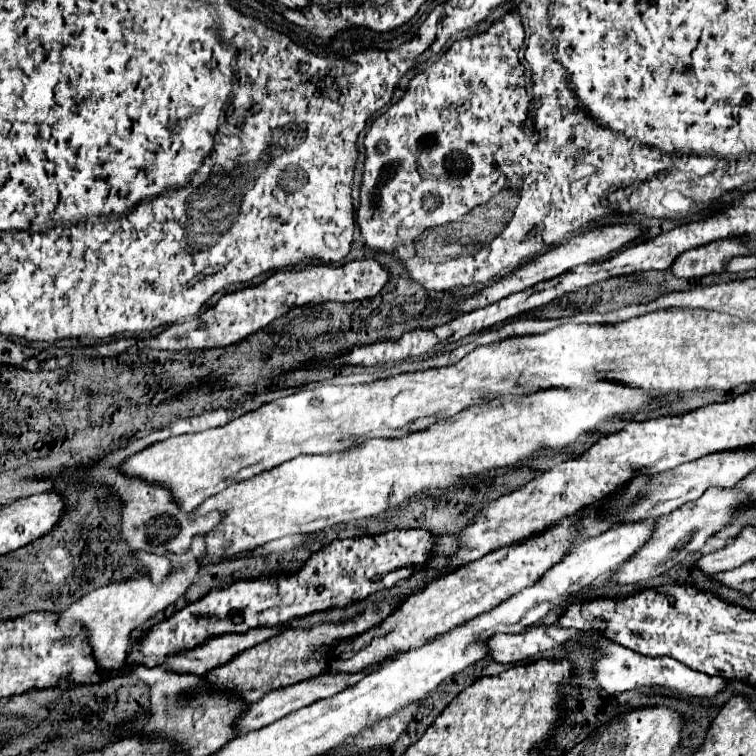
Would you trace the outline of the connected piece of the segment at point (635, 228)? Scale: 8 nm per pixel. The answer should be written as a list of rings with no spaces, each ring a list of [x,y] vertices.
[[[629,223],[629,225],[607,225],[607,227],[601,227],[601,229],[589,231],[589,233],[585,233],[585,235],[573,237],[573,239],[569,239],[567,243],[563,243],[563,245],[551,249],[549,253],[537,257],[533,263],[521,267],[517,273],[507,275],[507,277],[499,279],[497,283],[485,287],[479,295],[473,295],[473,297],[469,297],[469,299],[459,301],[459,303],[453,307],[453,311],[467,313],[467,311],[473,311],[473,309],[481,309],[481,307],[485,307],[485,305],[489,305],[489,303],[495,303],[495,301],[499,301],[499,299],[505,299],[505,297],[517,293],[517,291],[529,289],[529,287],[533,287],[533,285],[539,283],[539,281],[553,279],[553,277],[557,277],[557,275],[561,275],[561,273],[565,273],[565,271],[569,271],[569,269],[573,269],[573,267],[577,267],[577,265],[581,265],[581,263],[591,263],[593,259],[603,259],[603,257],[607,257],[607,255],[619,251],[625,243],[629,243],[629,241],[635,239],[635,237],[639,237],[641,233],[643,233],[641,225]]]

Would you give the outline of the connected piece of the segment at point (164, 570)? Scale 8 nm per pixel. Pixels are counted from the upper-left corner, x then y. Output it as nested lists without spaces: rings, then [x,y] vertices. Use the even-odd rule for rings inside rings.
[[[135,551],[133,557],[141,563],[143,573],[149,573],[149,577],[155,585],[165,581],[165,577],[173,571],[173,563],[163,555],[151,555],[151,553],[145,553],[145,551]]]

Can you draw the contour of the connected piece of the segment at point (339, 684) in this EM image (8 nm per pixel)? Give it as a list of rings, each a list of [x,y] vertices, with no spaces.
[[[367,669],[367,671],[361,671],[361,673],[355,673],[355,675],[333,675],[333,673],[321,673],[317,677],[311,677],[311,679],[305,679],[305,681],[299,681],[297,685],[289,685],[285,689],[275,689],[273,693],[267,693],[261,701],[257,703],[251,703],[249,709],[245,709],[245,717],[241,717],[241,721],[237,721],[237,733],[249,733],[249,731],[257,731],[265,725],[271,725],[275,723],[277,719],[301,709],[301,707],[307,707],[311,705],[313,701],[317,699],[325,699],[325,697],[333,697],[335,693],[343,691],[345,687],[351,687],[355,685],[361,677],[365,677],[367,673],[371,673],[373,669]]]

